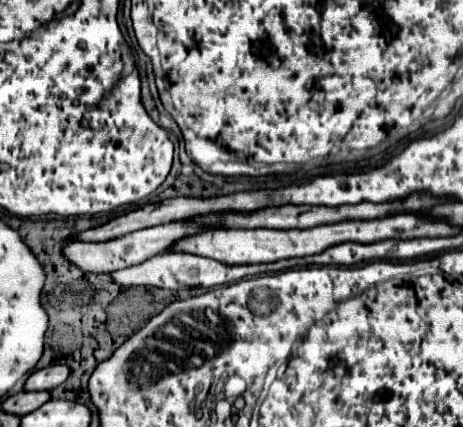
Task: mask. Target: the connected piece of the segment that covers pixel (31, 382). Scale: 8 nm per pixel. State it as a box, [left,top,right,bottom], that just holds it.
[25,364,71,392]

